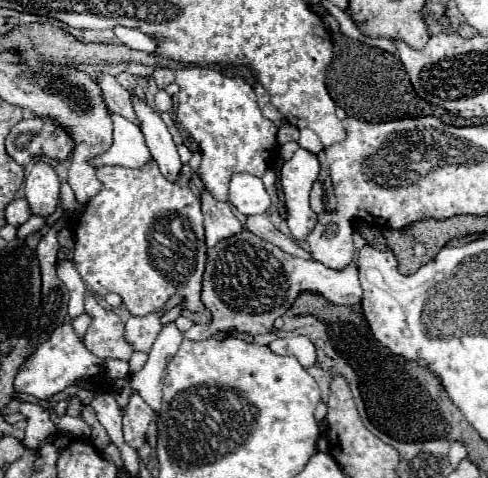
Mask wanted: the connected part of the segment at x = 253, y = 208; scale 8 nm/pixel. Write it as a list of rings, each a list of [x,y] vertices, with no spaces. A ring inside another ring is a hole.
[[[233,174],[229,182],[229,204],[241,214],[265,214],[271,200],[261,178],[251,174]]]

